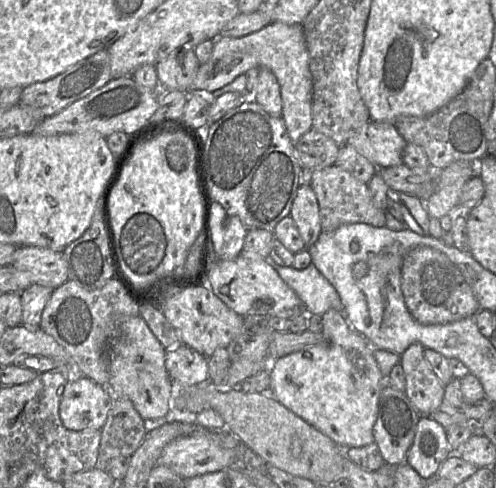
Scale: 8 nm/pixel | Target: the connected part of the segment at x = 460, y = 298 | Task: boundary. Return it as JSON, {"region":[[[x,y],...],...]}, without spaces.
{"region":[[[416,246],[404,257],[401,290],[412,317],[424,325],[447,324],[476,315],[480,306],[459,268],[442,252]]]}

